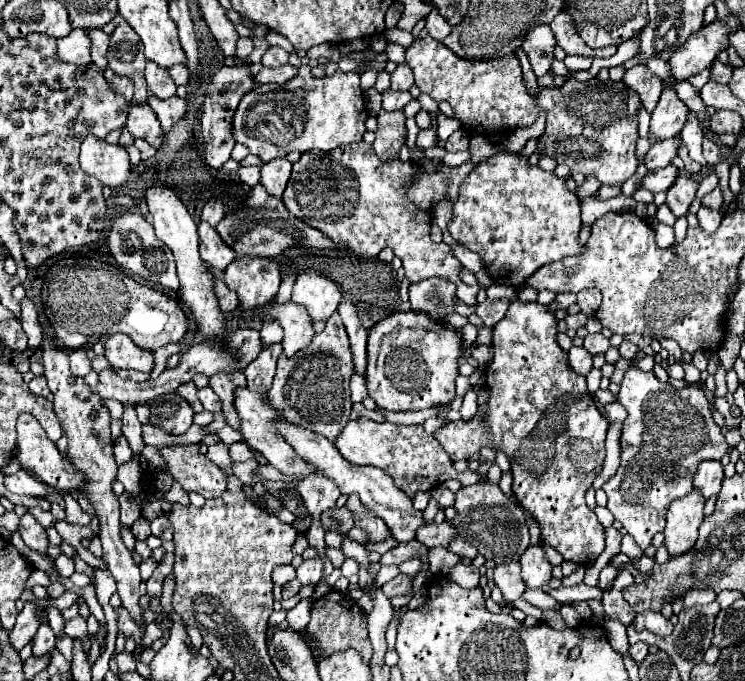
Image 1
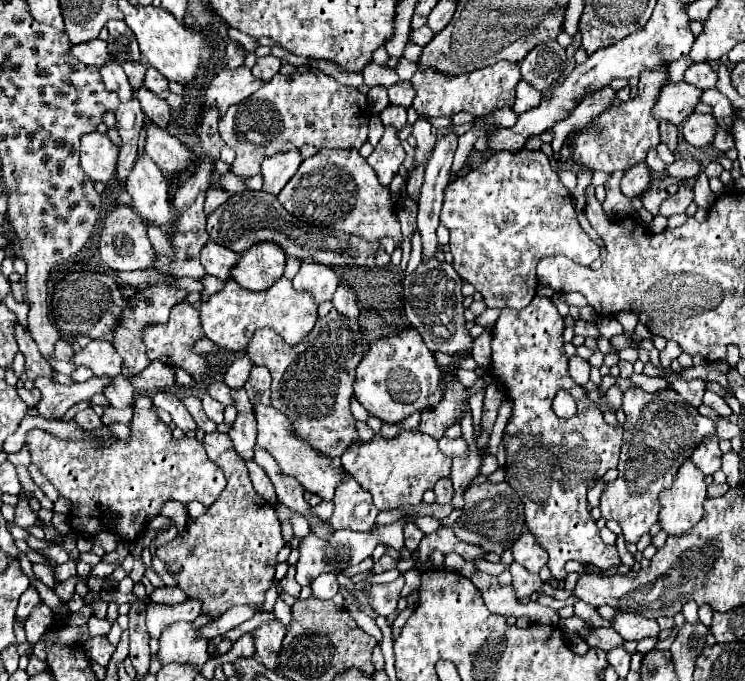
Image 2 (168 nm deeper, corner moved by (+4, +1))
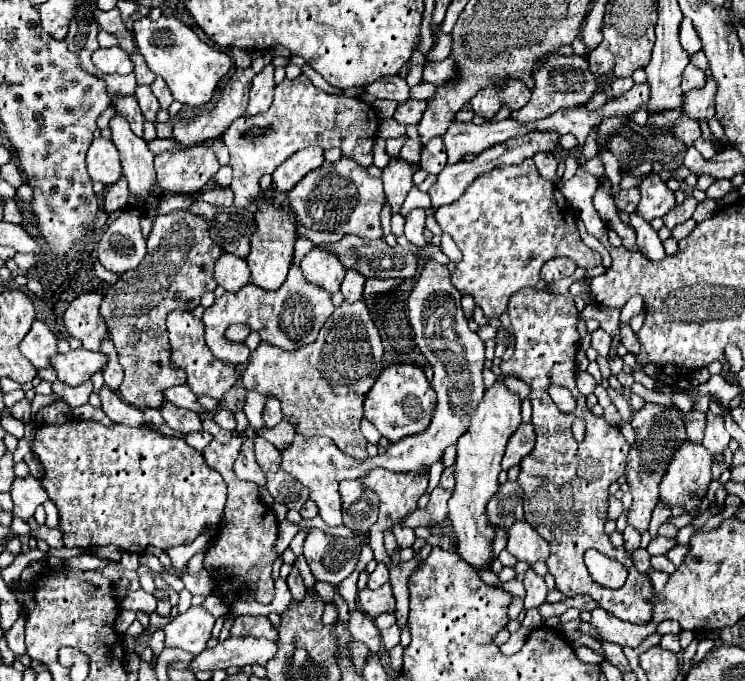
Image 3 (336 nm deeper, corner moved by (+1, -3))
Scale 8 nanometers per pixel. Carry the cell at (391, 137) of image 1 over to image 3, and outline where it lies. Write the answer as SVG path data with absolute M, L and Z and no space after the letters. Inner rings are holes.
M390 159L390 163L382 169L382 183L386 201L392 207L392 213L398 213L412 183L412 169L404 159Z

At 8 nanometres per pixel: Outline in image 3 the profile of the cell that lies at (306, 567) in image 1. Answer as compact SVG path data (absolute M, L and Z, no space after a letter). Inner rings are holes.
M310 529L304 541L304 557L314 579L338 585L356 569L360 545L354 539L332 537L320 529Z

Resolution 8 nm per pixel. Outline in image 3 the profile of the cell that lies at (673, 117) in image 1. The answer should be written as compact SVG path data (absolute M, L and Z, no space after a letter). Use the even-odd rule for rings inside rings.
M708 79L704 87L684 93L682 113L690 119L712 119L714 117L714 95L716 95L716 81Z

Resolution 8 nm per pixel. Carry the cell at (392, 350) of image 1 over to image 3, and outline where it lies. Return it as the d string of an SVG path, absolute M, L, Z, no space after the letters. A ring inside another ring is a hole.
M392 363L380 371L372 391L364 397L364 417L376 425L376 429L390 439L392 443L406 437L420 433L428 427L432 411L436 405L436 393L426 379L426 373L416 363Z

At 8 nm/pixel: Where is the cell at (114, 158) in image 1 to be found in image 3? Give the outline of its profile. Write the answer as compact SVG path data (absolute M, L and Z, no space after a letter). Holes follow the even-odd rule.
M102 137L94 139L86 153L86 167L88 167L88 175L92 181L100 181L106 187L116 183L118 177L122 175L116 145Z

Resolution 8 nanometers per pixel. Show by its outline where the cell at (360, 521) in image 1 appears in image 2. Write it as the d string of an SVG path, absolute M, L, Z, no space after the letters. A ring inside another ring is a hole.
M343 479L335 487L333 497L335 509L333 515L327 519L327 525L337 529L351 529L351 531L369 531L373 527L373 521L377 517L377 507L373 505L371 495L355 481L355 479Z

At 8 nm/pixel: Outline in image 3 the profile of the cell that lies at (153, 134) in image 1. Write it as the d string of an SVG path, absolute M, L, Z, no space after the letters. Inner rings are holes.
M206 149L162 151L154 157L158 185L170 193L196 193L218 171L216 155Z

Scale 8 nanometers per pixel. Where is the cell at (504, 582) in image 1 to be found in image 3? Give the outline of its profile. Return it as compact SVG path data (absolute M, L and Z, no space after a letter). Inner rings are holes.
M532 569L526 571L524 575L524 587L526 587L526 597L524 597L524 607L530 609L530 607L540 607L544 601L546 601L546 583L544 583L544 577L536 575Z

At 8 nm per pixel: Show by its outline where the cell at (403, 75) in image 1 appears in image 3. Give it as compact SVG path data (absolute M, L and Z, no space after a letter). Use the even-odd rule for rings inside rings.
M408 99L404 103L398 103L396 111L394 111L394 119L402 125L410 125L410 123L418 123L422 113L424 113L426 103L420 103L416 99Z

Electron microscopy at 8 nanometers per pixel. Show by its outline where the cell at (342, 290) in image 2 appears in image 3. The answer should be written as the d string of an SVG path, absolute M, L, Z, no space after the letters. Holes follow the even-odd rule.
M350 269L346 273L346 277L342 281L342 289L340 289L342 295L344 295L344 301L348 301L348 303L360 301L362 293L364 293L364 283L366 283L366 279L360 273L356 273L356 271Z

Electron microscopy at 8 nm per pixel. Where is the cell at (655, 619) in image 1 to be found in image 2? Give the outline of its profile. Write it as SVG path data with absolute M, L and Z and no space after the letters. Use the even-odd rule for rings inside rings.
M615 613L611 627L625 639L625 641L641 641L647 637L659 635L659 625L655 619L645 619L637 613Z

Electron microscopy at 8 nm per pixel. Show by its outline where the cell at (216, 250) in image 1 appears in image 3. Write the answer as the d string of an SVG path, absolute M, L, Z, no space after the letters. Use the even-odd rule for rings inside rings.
M222 253L214 265L214 279L226 291L238 291L240 287L248 285L250 271L248 271L246 259L230 255L230 253Z

